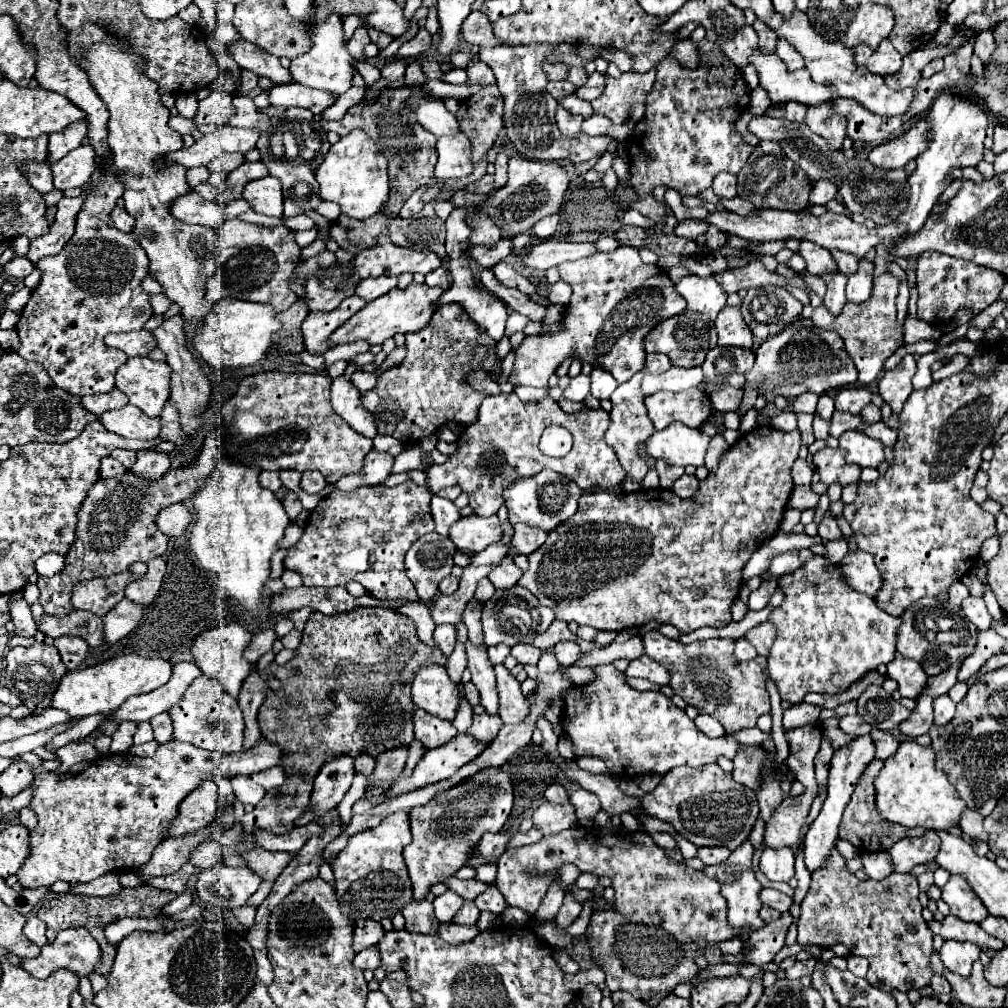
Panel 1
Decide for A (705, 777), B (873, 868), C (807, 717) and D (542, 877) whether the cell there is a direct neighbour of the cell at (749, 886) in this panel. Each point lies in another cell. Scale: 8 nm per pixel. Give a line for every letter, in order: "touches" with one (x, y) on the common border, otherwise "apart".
A: touches (739, 845)
B: apart
C: apart
D: touches (725, 900)

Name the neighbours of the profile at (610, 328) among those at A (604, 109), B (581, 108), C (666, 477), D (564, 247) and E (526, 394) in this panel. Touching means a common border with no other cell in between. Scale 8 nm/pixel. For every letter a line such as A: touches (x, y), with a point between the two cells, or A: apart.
A: apart
B: apart
C: apart
D: touches (577, 259)
E: touches (531, 386)

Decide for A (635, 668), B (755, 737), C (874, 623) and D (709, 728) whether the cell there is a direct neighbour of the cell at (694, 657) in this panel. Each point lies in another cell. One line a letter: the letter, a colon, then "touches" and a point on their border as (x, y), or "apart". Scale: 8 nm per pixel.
A: touches (661, 664)
B: touches (745, 728)
C: touches (766, 667)
D: touches (716, 719)

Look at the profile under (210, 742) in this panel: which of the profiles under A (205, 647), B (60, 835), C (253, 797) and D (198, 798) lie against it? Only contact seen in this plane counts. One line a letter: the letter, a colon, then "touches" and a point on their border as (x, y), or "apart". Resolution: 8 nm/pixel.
A: touches (220, 683)
B: touches (205, 748)
C: apart
D: apart

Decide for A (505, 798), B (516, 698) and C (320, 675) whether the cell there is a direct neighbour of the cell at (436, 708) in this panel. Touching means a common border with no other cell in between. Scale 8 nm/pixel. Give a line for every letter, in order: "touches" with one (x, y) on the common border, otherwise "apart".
A: apart
B: apart
C: touches (412, 677)

